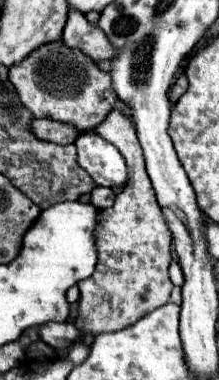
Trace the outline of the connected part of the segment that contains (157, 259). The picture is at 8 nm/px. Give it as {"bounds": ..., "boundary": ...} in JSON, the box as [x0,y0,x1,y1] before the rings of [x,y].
{"bounds":[74,109,172,333],"boundary":[[[114,109],[98,129],[100,137],[118,147],[128,165],[128,181],[124,191],[116,197],[114,205],[100,211],[96,229],[98,263],[92,277],[78,283],[80,309],[74,325],[80,333],[108,333],[130,327],[146,313],[162,307],[170,299],[172,281],[168,267],[172,261],[172,237],[166,219],[156,201],[156,193],[150,185],[150,177],[144,167],[144,155],[140,141],[134,133],[134,125],[118,109]]]}

